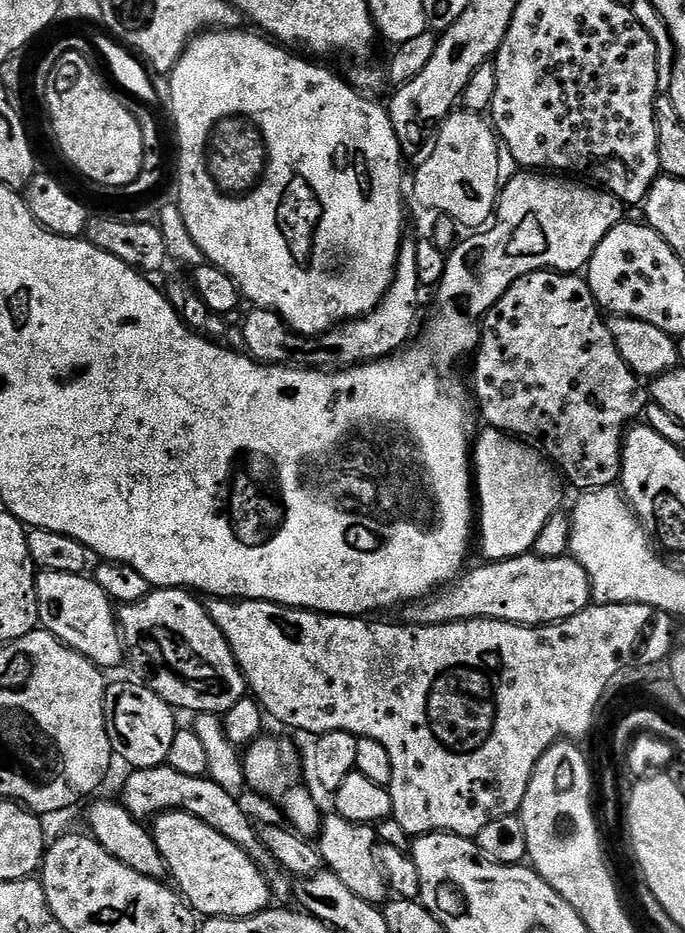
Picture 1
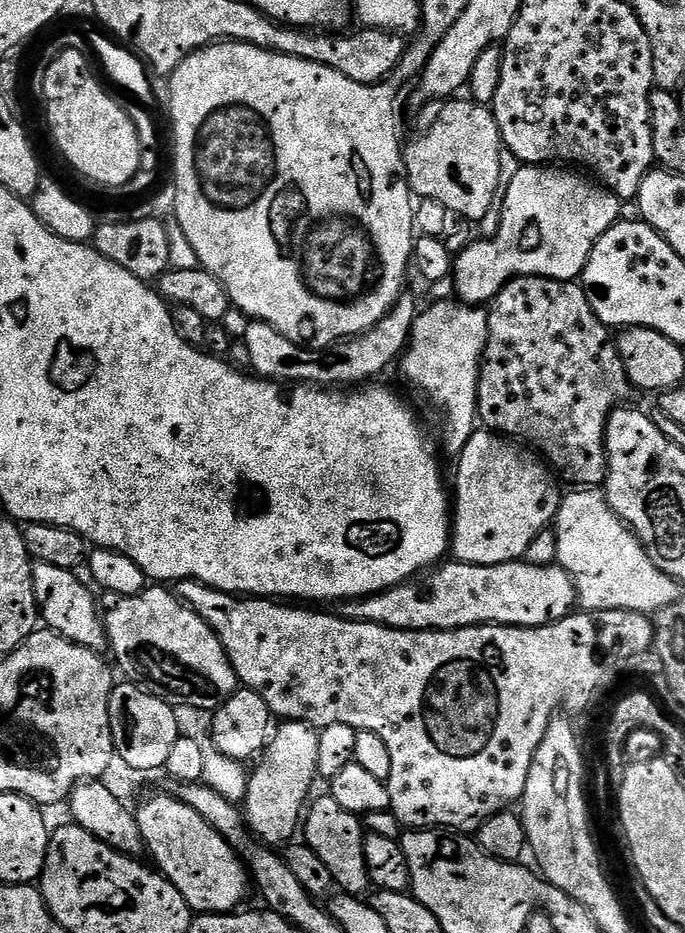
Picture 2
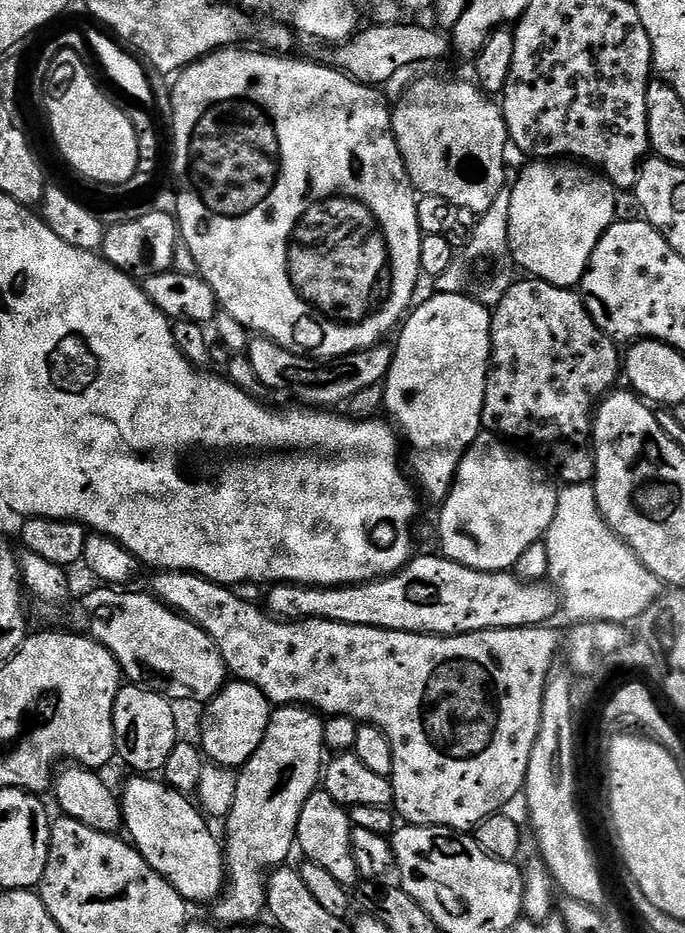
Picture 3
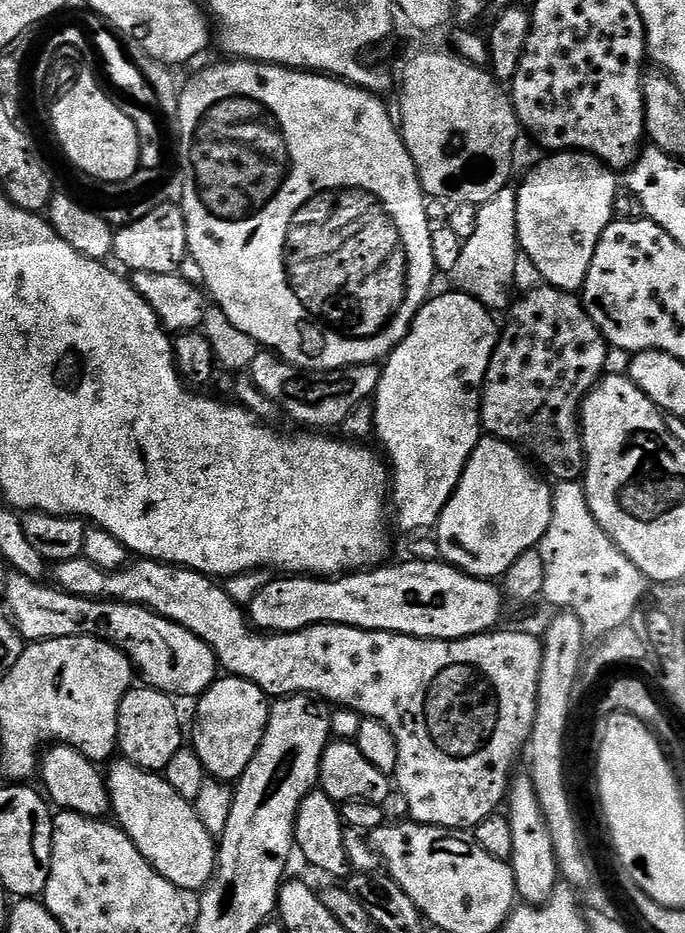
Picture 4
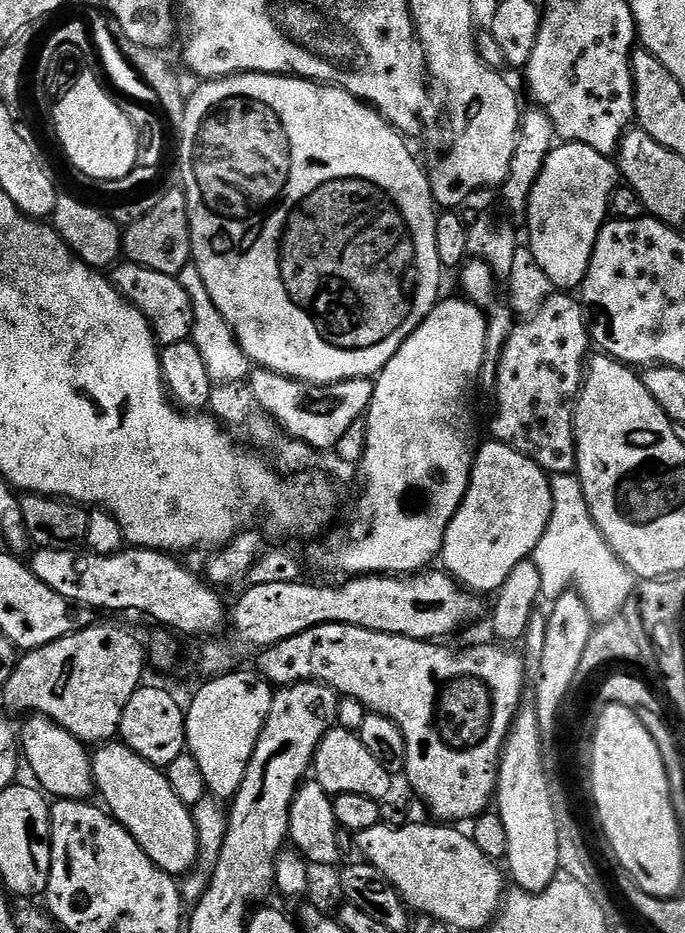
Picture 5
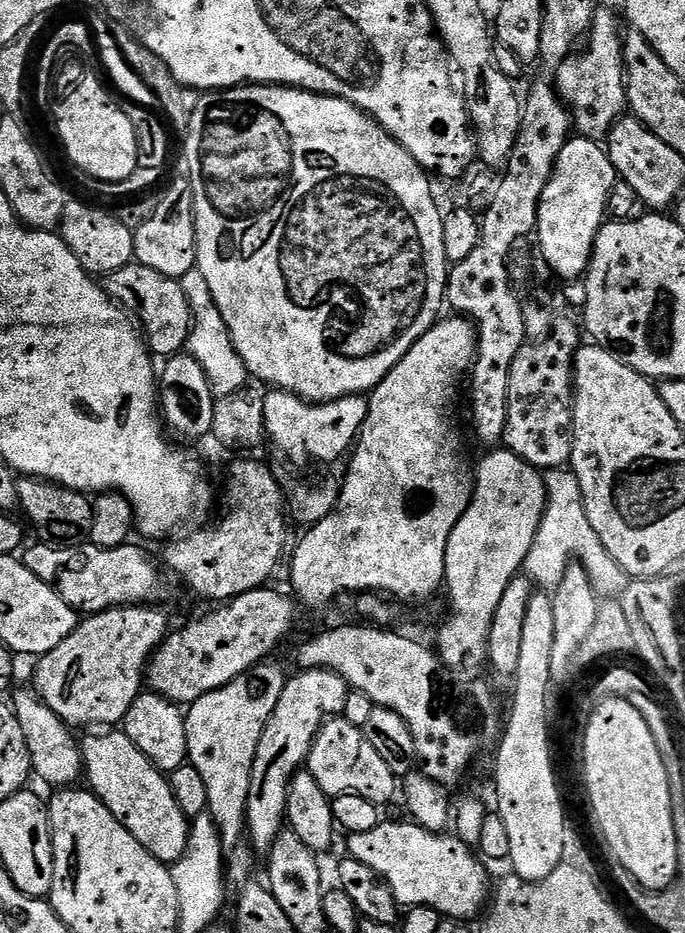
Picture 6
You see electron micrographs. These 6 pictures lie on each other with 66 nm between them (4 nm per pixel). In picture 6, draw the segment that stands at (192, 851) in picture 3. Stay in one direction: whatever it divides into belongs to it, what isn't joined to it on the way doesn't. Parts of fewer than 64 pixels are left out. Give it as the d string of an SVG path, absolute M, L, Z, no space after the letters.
M123 730L105 732L105 736L88 736L80 744L91 791L154 858L169 866L175 864L186 850L190 820L182 814L168 785L168 776L149 762Z

